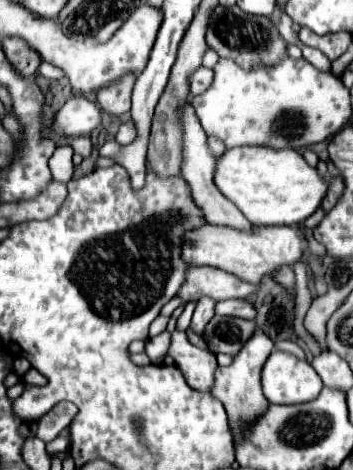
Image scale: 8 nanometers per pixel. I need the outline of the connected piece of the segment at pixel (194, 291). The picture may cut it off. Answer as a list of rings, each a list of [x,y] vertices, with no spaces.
[[[191,267],[187,271],[185,283],[181,285],[177,297],[183,303],[199,301],[201,297],[211,297],[215,301],[223,301],[223,299],[247,297],[255,289],[257,289],[257,285],[243,283],[241,279],[237,279],[235,275],[231,275],[227,271],[219,271],[215,267]]]

